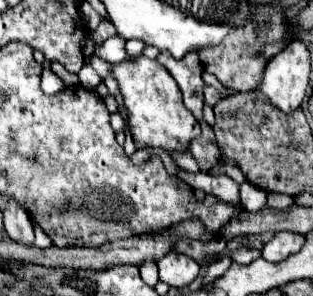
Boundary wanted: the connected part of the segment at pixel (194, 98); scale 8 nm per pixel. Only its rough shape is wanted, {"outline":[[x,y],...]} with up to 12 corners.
{"outline":[[198,53],[158,61],[178,83],[184,105],[203,119],[204,81]]}

